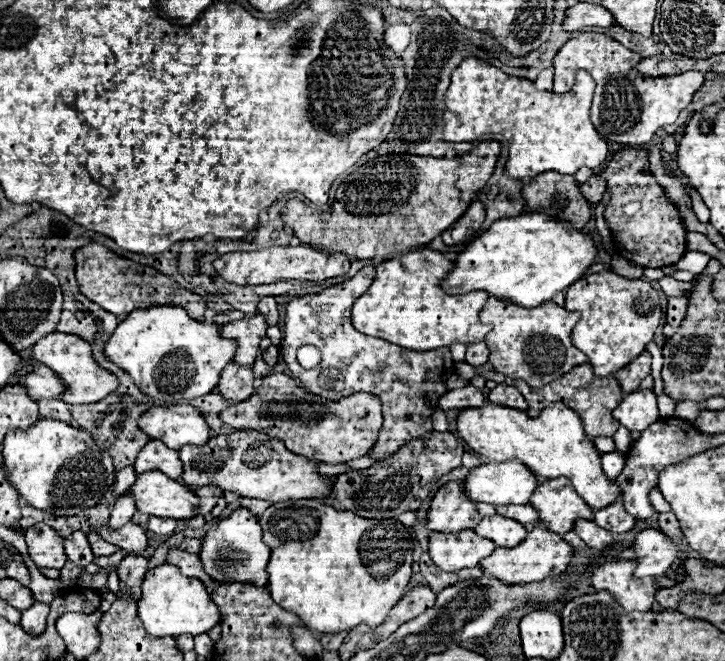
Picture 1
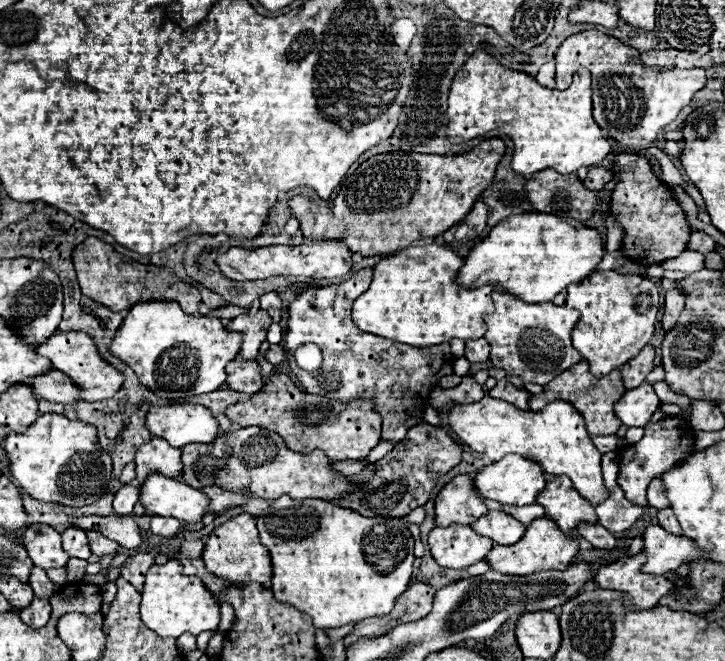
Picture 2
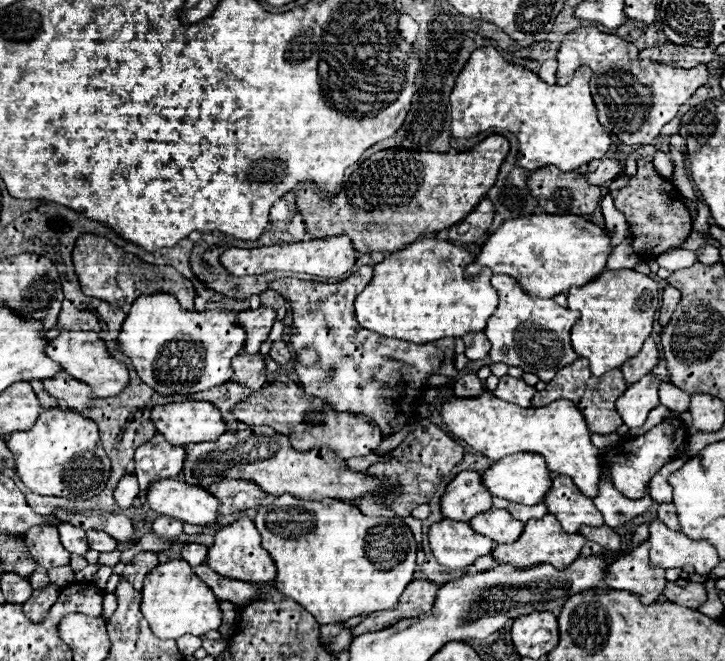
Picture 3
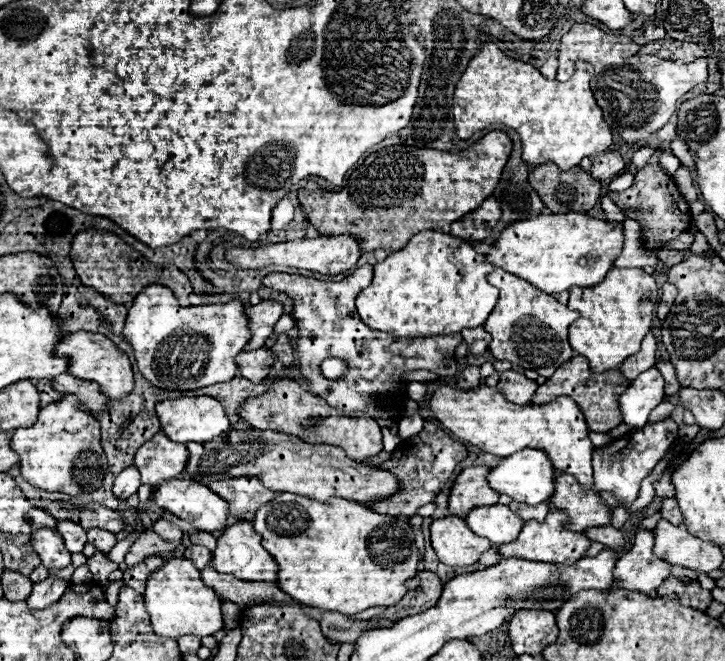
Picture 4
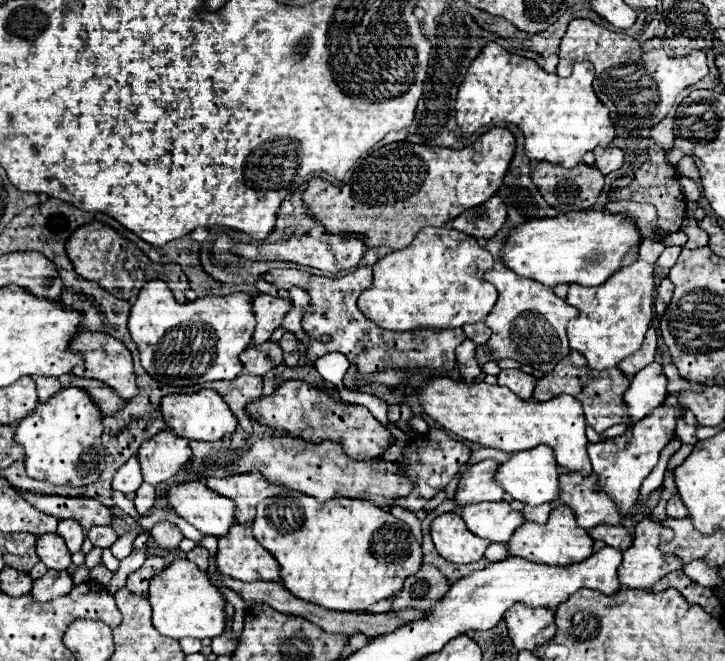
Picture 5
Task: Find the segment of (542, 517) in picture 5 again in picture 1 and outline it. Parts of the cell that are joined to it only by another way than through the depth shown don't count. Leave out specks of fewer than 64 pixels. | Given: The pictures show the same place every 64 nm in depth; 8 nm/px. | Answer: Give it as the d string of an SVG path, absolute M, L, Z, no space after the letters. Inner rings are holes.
M528 504L526 506L498 506L496 514L516 520L518 524L524 524L524 526L532 526L538 522L538 512L534 512L534 508Z

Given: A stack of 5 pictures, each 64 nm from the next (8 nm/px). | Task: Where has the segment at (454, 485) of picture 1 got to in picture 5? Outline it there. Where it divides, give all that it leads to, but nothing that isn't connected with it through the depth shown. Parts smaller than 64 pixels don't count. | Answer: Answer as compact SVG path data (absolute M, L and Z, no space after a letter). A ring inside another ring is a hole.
M484 460L474 466L470 466L458 484L458 490L454 494L456 506L470 506L480 502L498 502L504 496L504 490L500 486L494 486L494 474L498 470L498 464L494 460Z

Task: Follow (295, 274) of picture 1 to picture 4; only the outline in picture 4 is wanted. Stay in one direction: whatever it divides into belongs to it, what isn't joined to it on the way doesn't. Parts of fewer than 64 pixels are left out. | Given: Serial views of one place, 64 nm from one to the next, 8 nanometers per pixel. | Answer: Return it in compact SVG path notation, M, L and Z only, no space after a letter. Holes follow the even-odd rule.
M318 236L312 240L302 238L302 240L270 244L270 246L260 246L260 248L228 248L226 250L226 260L234 268L240 268L240 270L260 270L272 264L280 264L280 266L312 270L312 272L330 274L330 276L350 270L352 266L356 266L358 258L360 258L360 248L352 236Z

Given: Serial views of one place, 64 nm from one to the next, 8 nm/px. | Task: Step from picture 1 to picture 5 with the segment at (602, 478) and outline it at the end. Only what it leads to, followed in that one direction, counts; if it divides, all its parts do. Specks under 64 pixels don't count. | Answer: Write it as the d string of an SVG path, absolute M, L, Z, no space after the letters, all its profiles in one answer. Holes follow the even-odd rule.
M426 376L418 386L418 400L430 418L464 440L510 454L546 444L560 460L558 466L570 472L580 472L582 476L592 474L586 452L588 440L582 404L572 396L556 396L548 402L522 402L504 386L492 386L486 382L466 384L442 376Z

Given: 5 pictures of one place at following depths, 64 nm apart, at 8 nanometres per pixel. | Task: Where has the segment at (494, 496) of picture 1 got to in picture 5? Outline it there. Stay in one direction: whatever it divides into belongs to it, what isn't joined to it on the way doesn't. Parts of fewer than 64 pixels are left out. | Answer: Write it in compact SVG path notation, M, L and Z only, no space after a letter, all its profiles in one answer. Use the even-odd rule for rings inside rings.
M538 446L532 450L516 452L512 458L508 458L506 462L500 464L494 480L514 500L520 500L530 506L540 506L544 502L554 502L558 498L558 466L554 462L552 450L548 446Z

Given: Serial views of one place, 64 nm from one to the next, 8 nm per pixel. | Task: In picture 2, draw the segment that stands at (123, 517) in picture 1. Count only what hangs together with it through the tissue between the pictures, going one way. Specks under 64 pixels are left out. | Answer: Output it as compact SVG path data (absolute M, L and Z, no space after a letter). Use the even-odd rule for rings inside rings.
M122 486L114 496L114 516L130 516L136 502L138 502L138 488Z

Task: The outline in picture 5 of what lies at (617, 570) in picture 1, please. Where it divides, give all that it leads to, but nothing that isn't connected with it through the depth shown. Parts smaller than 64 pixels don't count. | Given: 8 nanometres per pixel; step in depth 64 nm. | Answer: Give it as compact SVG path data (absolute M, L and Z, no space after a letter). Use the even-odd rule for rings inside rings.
M644 518L638 526L636 526L636 536L634 536L634 544L630 550L626 550L622 554L622 564L618 566L618 580L622 584L622 588L638 588L638 590L650 590L652 584L660 582L666 574L680 570L684 564L674 558L674 556L666 556L658 550L658 544L664 540L672 538L672 530L670 528L662 528L660 522L652 522L648 518Z

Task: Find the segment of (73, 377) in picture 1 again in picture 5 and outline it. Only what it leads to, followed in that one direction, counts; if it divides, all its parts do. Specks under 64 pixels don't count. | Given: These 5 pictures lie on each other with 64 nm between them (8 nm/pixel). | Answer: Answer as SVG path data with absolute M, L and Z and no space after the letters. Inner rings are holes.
M80 332L70 342L70 348L68 350L80 354L82 360L84 360L82 366L74 366L72 368L72 374L74 376L100 380L100 382L104 382L108 388L112 388L124 400L130 400L130 398L134 398L134 394L138 394L134 366L132 366L132 354L116 338L112 338L112 336L104 334L104 332Z

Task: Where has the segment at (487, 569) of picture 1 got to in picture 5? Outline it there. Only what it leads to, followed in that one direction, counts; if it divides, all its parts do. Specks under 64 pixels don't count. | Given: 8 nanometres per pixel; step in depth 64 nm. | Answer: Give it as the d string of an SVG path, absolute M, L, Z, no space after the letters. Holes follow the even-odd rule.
M558 506L550 512L548 522L542 526L538 526L534 522L524 522L516 530L514 538L510 538L510 542L506 542L506 550L510 552L510 556L522 556L530 562L568 566L568 564L576 564L576 562L592 556L592 544L594 544L594 540L588 536L588 532L576 526L576 518L574 518L572 510L568 506Z

